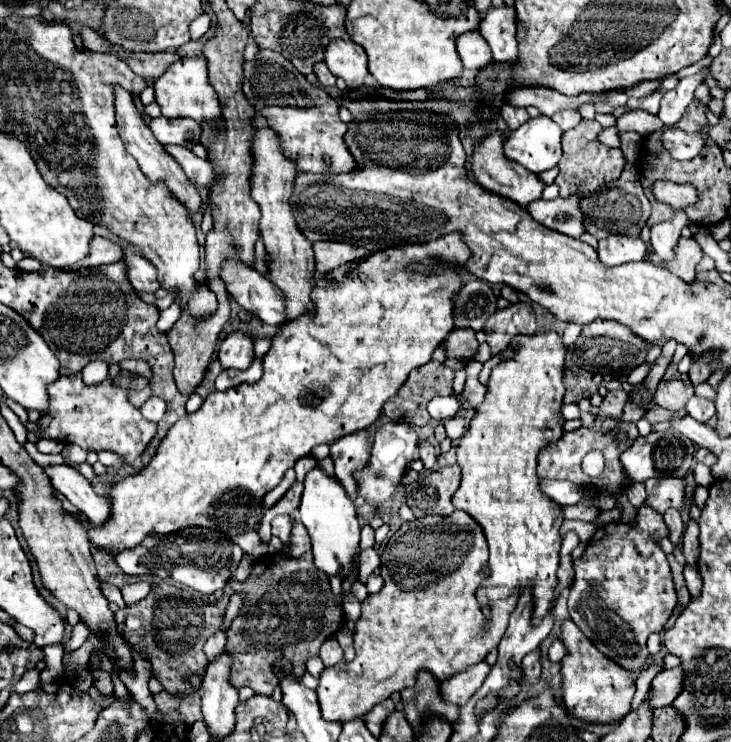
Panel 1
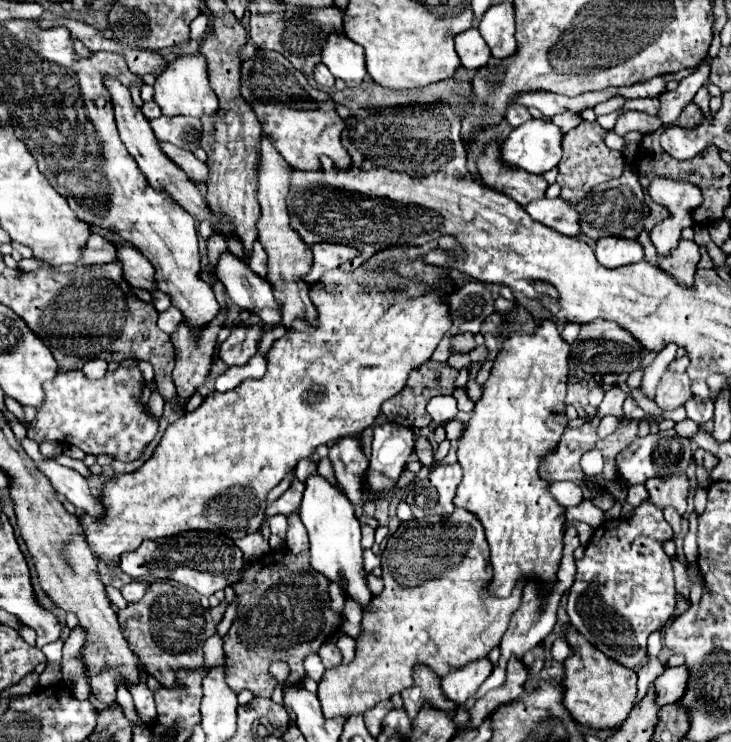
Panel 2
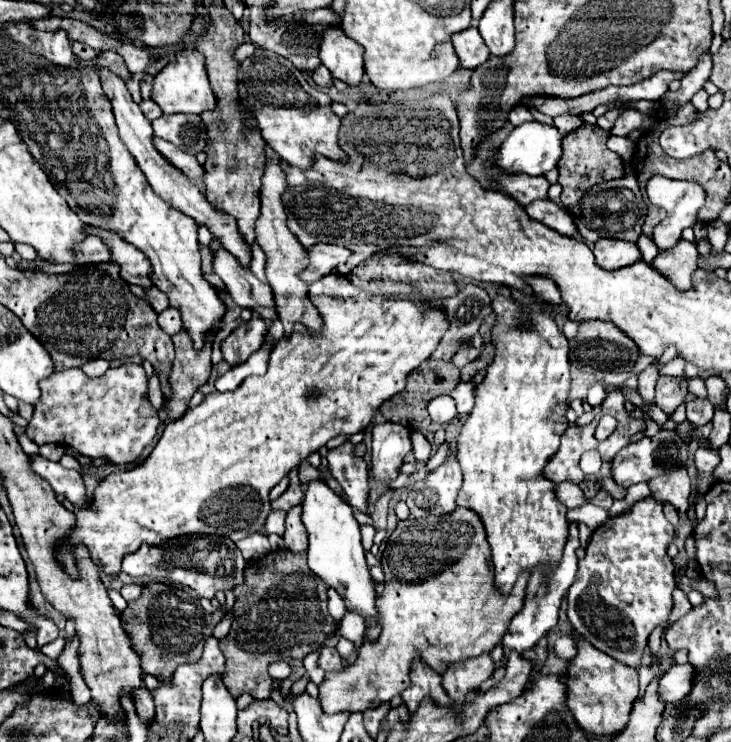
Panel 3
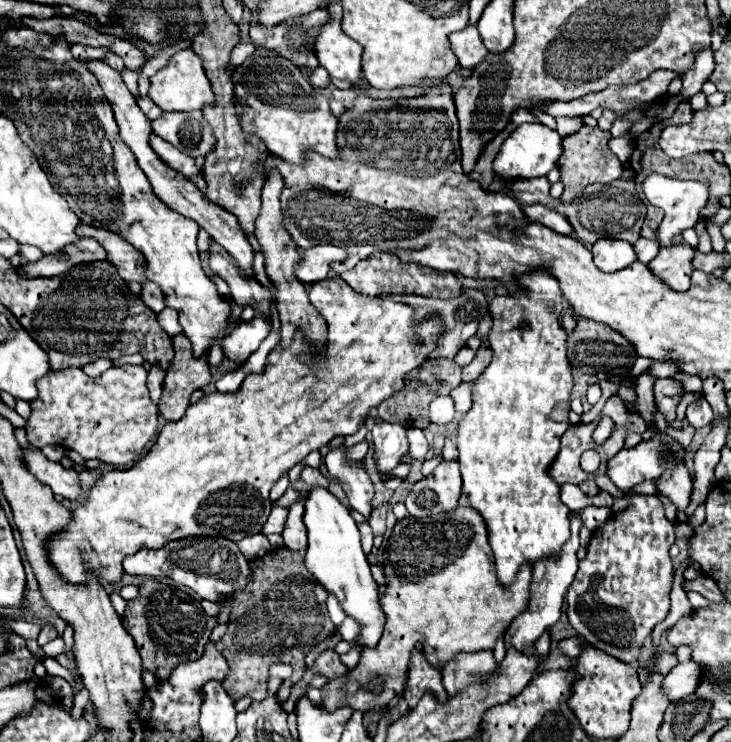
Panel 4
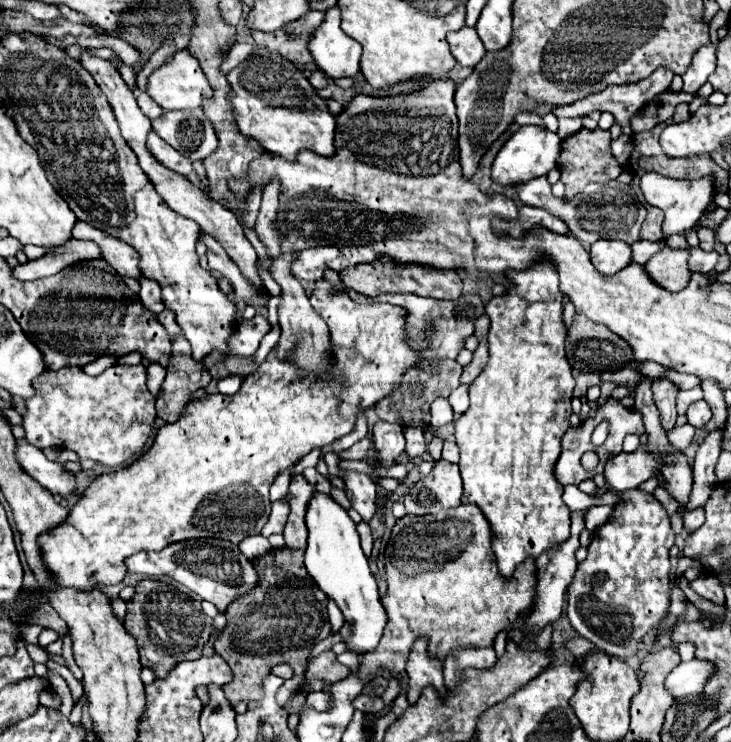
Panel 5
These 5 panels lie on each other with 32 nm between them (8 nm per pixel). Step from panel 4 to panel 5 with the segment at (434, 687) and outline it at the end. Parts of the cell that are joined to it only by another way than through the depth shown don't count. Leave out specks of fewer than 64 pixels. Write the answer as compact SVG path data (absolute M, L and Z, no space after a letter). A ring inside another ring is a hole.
M418 638L412 644L412 650L410 650L410 656L406 662L406 672L410 676L410 690L408 690L410 704L414 704L420 698L422 688L428 684L438 688L440 694L446 692L444 676L442 676L442 660L436 660L428 654L426 638Z

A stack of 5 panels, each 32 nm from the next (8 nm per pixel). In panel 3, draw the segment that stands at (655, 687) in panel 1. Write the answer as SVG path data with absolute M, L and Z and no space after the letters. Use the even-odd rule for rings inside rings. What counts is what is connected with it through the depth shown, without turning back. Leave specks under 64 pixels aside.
M692 664L672 666L660 680L660 694L664 696L666 702L678 704L690 694L694 686L694 676L696 676L696 670L692 668Z

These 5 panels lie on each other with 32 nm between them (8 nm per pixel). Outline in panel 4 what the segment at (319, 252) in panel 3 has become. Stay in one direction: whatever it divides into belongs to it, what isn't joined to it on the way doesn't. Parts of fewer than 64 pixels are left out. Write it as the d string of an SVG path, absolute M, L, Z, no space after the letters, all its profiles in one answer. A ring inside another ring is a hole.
M320 244L302 252L302 260L296 264L294 274L300 282L312 284L326 278L330 270L330 262L344 260L344 258L346 258L346 252L342 248L332 244Z

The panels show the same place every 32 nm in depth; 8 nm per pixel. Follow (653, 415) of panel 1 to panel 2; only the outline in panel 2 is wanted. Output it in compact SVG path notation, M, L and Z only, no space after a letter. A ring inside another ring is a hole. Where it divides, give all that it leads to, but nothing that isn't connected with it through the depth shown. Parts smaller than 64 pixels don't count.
M679 407L674 411L664 411L662 417L651 417L652 421L660 423L663 419L672 420L674 422L680 422L687 418L685 407Z

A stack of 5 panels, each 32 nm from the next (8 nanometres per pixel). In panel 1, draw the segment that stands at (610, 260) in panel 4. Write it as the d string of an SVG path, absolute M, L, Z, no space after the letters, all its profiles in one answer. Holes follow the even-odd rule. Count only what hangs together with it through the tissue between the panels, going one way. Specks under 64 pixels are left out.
M608 236L598 240L598 260L604 266L620 266L620 264L628 264L628 262L640 262L644 260L646 254L646 246L644 242L636 236Z

